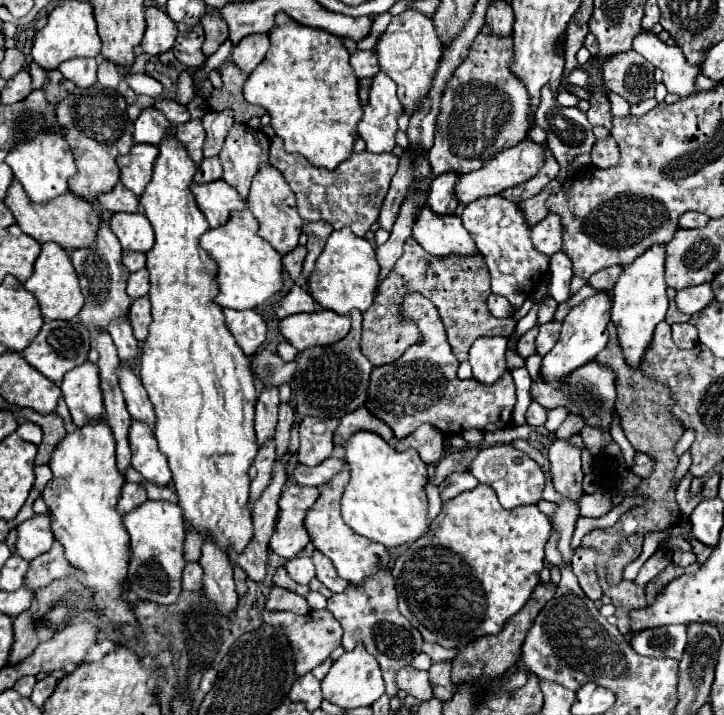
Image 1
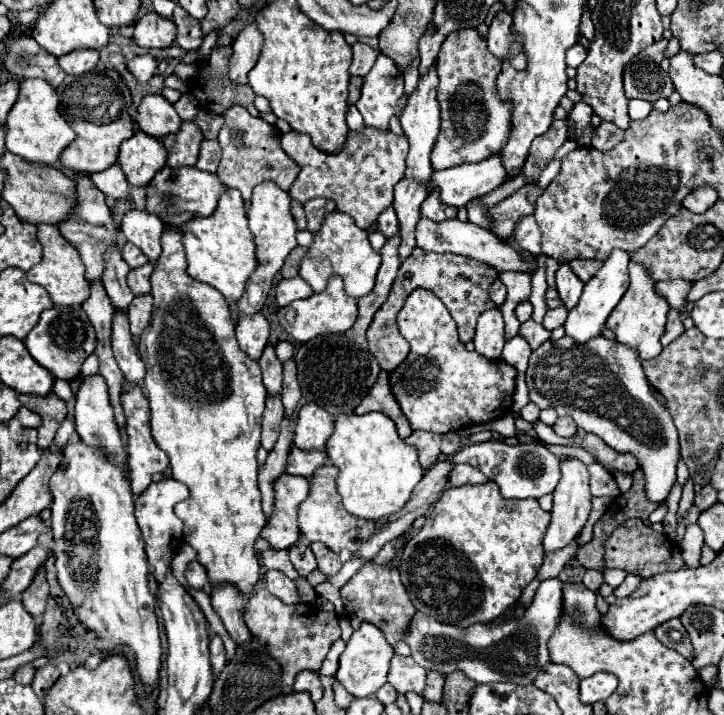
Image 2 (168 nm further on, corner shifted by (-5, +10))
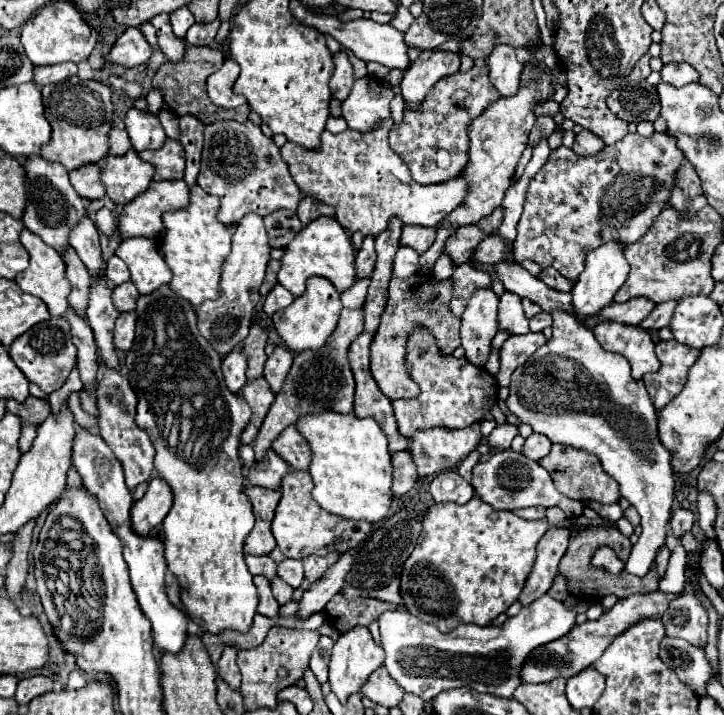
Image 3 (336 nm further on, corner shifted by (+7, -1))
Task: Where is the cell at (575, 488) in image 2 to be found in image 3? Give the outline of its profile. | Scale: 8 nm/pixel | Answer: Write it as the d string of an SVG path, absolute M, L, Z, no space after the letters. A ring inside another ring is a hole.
M556 506L548 508L546 520L550 524L548 532L540 538L536 546L536 560L532 566L532 572L526 578L526 586L520 592L520 602L526 606L532 600L540 598L542 594L548 592L552 586L552 580L558 572L558 562L564 556L570 540L570 530L564 528L564 512Z

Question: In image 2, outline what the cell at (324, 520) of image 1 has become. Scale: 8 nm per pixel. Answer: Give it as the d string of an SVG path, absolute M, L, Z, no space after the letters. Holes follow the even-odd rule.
M322 465L320 469L316 469L316 473L310 479L310 493L298 507L298 527L300 527L302 537L308 543L320 541L326 547L330 547L332 551L348 549L348 551L356 553L360 549L360 545L372 537L374 521L362 521L358 517L352 517L344 509L344 505L338 497L338 491L336 491L336 475L338 475L338 469L334 465Z

